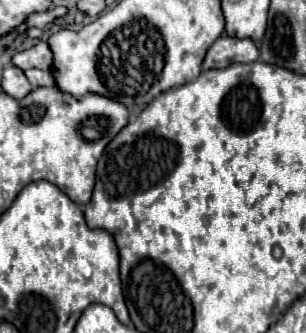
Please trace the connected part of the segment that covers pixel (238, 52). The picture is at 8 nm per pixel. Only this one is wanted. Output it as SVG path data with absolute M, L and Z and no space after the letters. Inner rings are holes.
M222 35L216 39L202 61L202 69L224 69L232 63L254 63L260 57L250 39L232 39Z

